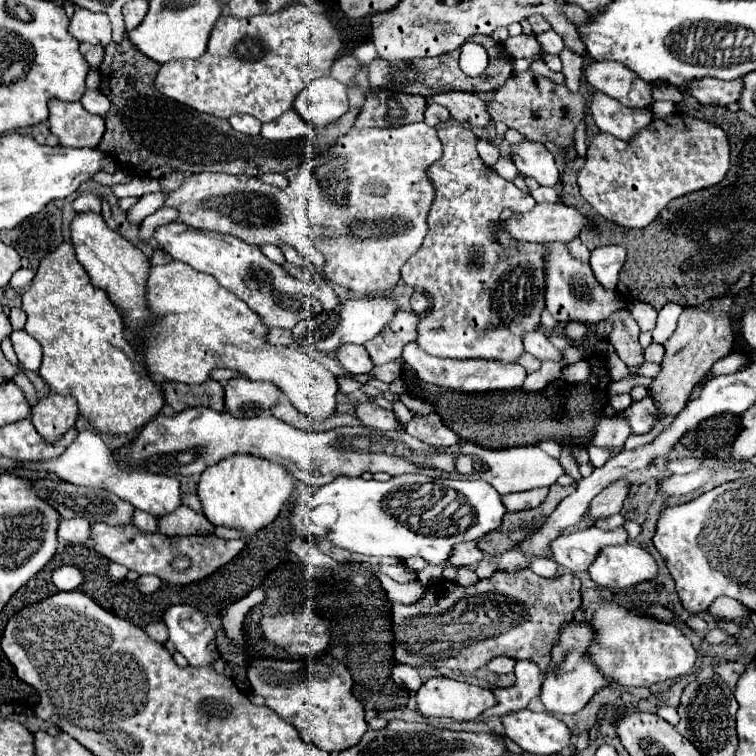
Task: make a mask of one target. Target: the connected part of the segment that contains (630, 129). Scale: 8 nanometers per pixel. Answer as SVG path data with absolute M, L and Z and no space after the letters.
M594 92L590 114L602 132L620 140L630 140L652 122L652 112L648 108L624 108L624 104L616 104L616 100L602 92Z

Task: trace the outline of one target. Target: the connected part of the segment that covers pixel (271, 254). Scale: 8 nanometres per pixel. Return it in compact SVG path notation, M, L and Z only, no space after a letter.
M264 244L264 246L260 246L260 250L262 250L264 256L268 256L272 262L276 262L276 264L280 264L280 266L286 262L286 258L284 258L284 254L282 254L282 250L280 250L278 246Z

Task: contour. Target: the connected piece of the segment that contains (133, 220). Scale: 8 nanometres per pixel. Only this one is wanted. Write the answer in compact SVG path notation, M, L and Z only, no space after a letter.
M150 192L138 198L138 202L128 210L128 222L130 224L140 224L146 216L154 214L160 206L164 204L164 194L162 192Z

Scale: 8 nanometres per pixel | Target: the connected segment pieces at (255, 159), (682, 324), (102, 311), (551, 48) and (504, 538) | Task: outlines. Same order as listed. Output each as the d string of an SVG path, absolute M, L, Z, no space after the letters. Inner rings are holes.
M124 38L118 46L106 46L106 56L98 70L100 92L112 102L112 108L106 114L106 134L98 148L108 152L108 156L132 176L160 178L170 172L228 172L262 176L266 172L286 172L336 144L336 140L354 126L354 120L360 114L360 108L350 108L344 116L340 116L340 120L314 128L314 132L304 138L268 142L262 136L244 136L224 118L196 112L160 94L154 86L158 68L160 64L140 54L128 38ZM130 80L134 86L128 84Z
M686 310L686 314L682 312L674 334L664 344L666 356L662 360L662 372L654 378L654 384L650 386L652 396L656 398L660 408L658 420L662 420L668 414L678 414L686 406L692 388L702 380L702 376L712 368L716 360L730 354L732 342L734 334L728 314L694 312L694 310Z
M64 242L64 244L60 244L60 248L56 248L56 252L48 254L48 256L40 262L40 268L38 268L38 272L36 272L36 276L34 276L34 280L32 280L32 286L22 294L22 308L24 308L24 312L28 314L28 320L26 320L26 326L24 326L26 332L32 334L32 336L40 342L40 346L42 346L40 376L44 378L44 382L46 382L46 384L56 392L56 394L76 398L80 416L84 416L84 418L90 422L90 426L92 426L94 430L98 430L100 434L130 434L130 432L142 428L146 422L150 422L150 420L160 412L160 408L164 406L164 396L160 394L158 384L148 376L146 366L140 362L140 358L136 356L136 350L134 350L132 344L126 340L126 336L124 336L124 320L122 320L122 316L118 314L116 306L108 300L108 294L102 292L100 288L96 288L94 284L90 284L90 276L88 276L88 272L86 272L84 266L76 260L76 254L74 254L74 246L72 246L72 242Z
M546 30L542 34L536 34L536 40L540 42L540 50L544 56L546 54L560 54L564 48L562 38L554 30Z
M576 482L570 486L552 484L550 494L544 500L544 504L540 504L540 508L506 512L500 528L496 528L490 534L486 534L484 538L480 538L480 542L478 542L480 550L486 552L488 556L496 556L496 554L518 548L520 542L526 540L528 536L532 536L532 532L536 532L536 528L540 528L540 524L544 524L544 520L556 510L556 506L562 502L562 498L572 494L574 488L576 488Z

